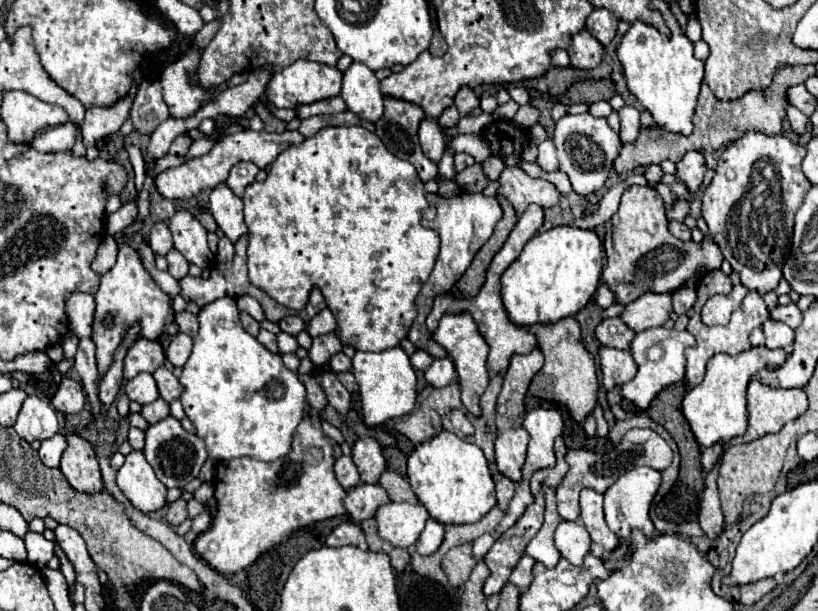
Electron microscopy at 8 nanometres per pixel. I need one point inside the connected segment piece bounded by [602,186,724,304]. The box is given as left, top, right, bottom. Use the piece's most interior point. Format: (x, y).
(642, 256)

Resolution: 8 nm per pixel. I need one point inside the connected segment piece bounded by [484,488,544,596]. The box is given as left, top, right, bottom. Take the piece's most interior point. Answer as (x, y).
(508, 549)

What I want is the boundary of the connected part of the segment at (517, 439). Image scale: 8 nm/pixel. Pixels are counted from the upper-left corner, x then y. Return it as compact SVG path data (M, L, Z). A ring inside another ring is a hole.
M534 348L530 354L524 356L512 356L510 360L510 368L504 374L504 384L502 390L498 394L498 402L496 402L496 442L494 442L494 454L496 454L496 466L498 470L510 478L512 482L518 482L522 478L520 468L526 460L526 446L528 446L528 432L522 428L522 420L524 420L524 396L526 390L530 386L530 380L534 378L534 374L542 368L544 364L544 356L538 348Z

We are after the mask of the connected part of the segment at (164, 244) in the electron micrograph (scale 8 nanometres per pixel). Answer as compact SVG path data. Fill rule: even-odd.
M156 222L150 230L150 246L154 250L154 254L166 254L172 248L172 234L168 230L166 222Z

